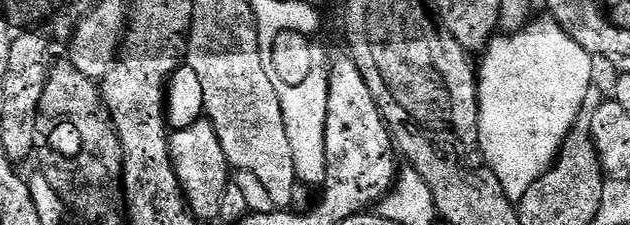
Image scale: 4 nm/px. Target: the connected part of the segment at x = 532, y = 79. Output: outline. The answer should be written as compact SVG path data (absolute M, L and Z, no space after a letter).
M554 18L546 19L532 19L521 32L496 35L482 53L483 61L477 64L479 148L483 151L483 161L493 170L513 202L523 199L526 191L555 163L563 140L577 122L585 96L593 91L591 75L597 67L596 61L569 38Z

